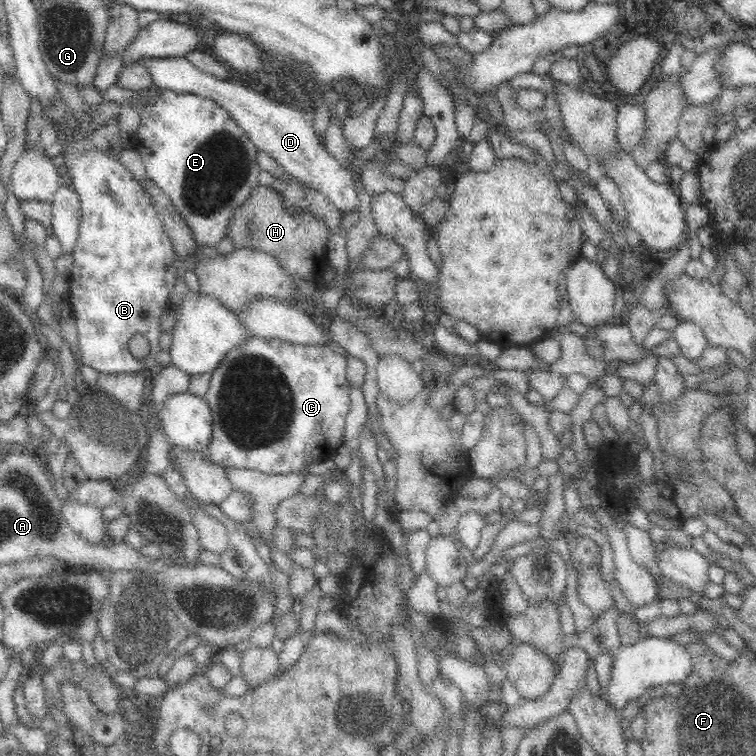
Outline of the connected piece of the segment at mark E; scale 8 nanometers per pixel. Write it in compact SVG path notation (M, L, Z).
M164 89L164 94L152 105L140 112L141 126L131 146L138 150L146 165L145 178L154 181L170 197L190 227L195 242L214 247L223 238L234 207L246 202L259 183L261 167L257 161L258 150L229 113L210 98Z

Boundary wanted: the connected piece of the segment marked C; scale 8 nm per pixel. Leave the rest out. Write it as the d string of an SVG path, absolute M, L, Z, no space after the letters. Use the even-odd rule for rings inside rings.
M248 337L233 346L211 373L206 402L213 418L205 452L224 470L252 470L268 475L286 475L306 466L332 459L343 446L346 418L350 414L353 388L346 378L347 357L337 347L289 343Z

